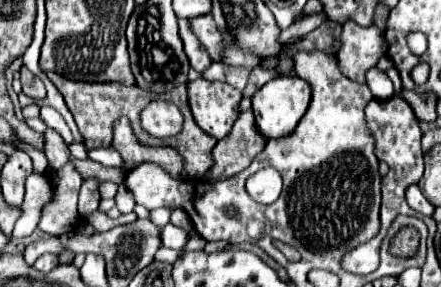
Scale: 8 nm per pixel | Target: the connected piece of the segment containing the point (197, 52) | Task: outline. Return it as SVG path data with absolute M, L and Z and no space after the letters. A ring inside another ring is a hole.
M178 19L180 23L180 37L182 37L182 41L184 41L184 51L186 51L186 55L188 55L188 61L190 61L190 65L198 71L198 73L204 73L208 67L210 67L210 63L212 63L212 59L210 59L210 55L208 55L208 51L198 43L198 39L190 33L190 29L188 29L188 19Z

